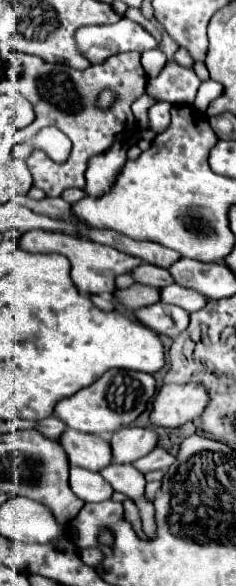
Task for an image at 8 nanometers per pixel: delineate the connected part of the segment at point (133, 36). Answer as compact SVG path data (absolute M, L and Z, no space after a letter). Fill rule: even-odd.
M121 18L107 26L79 28L77 44L91 64L99 64L119 52L145 52L157 48L157 40L141 24L129 18Z

